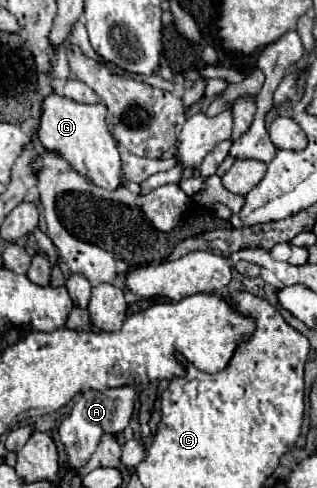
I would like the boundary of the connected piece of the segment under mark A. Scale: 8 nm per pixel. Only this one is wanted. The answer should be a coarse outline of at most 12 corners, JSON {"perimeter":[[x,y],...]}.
{"perimeter":[[131,386],[87,390],[59,426],[69,464],[89,462],[103,434],[127,428]]}

